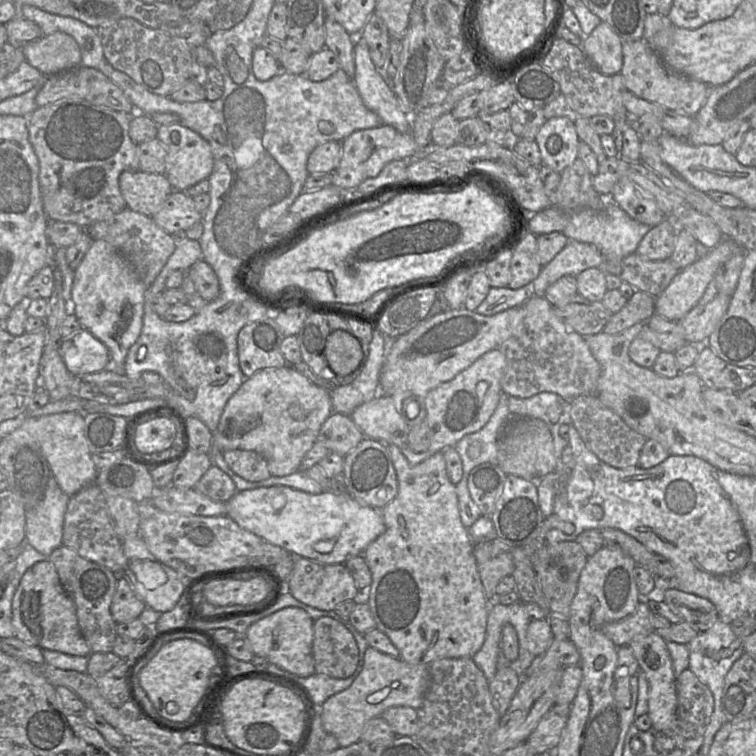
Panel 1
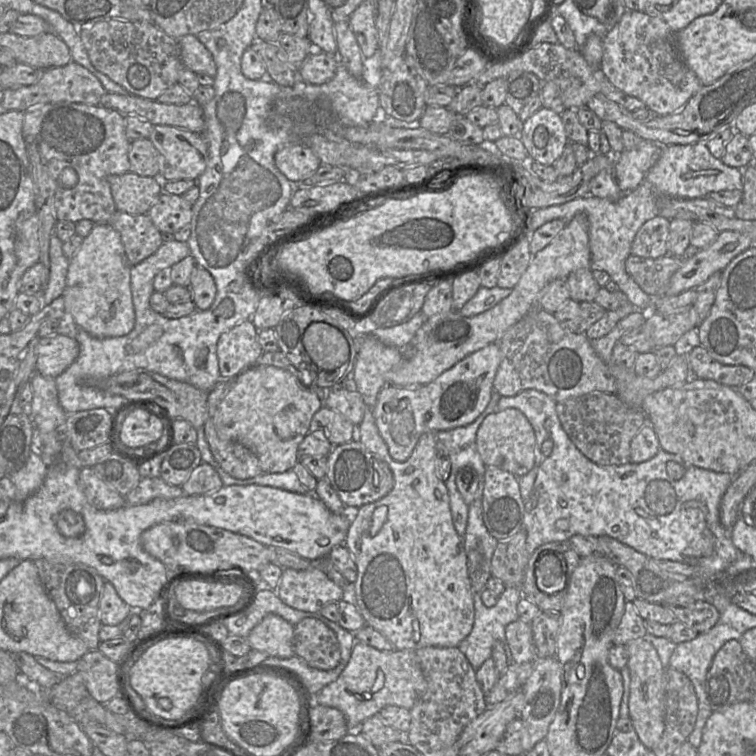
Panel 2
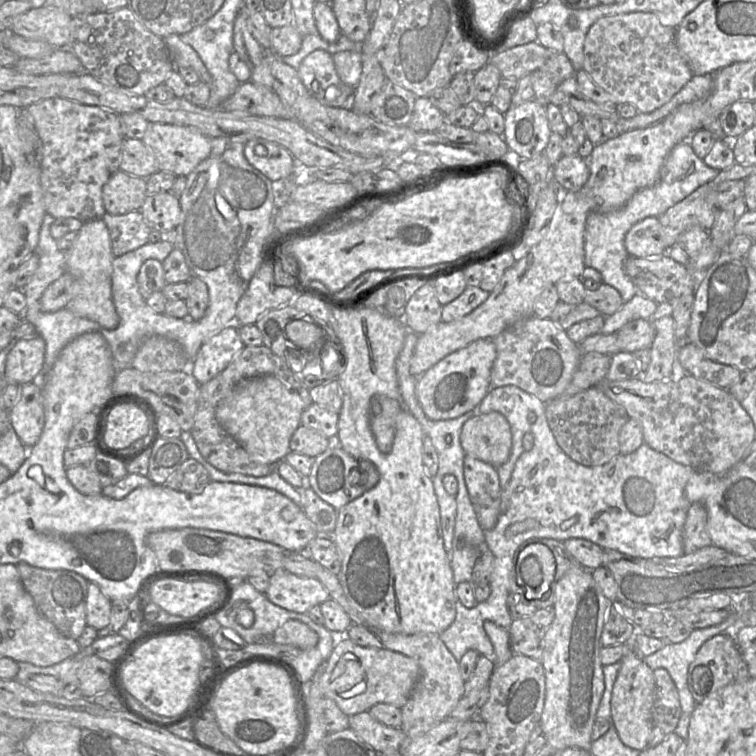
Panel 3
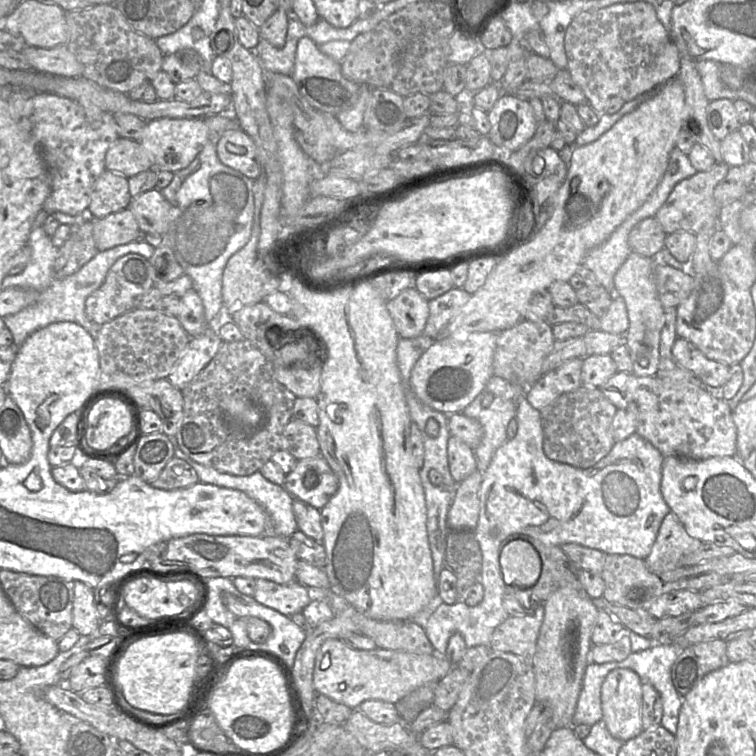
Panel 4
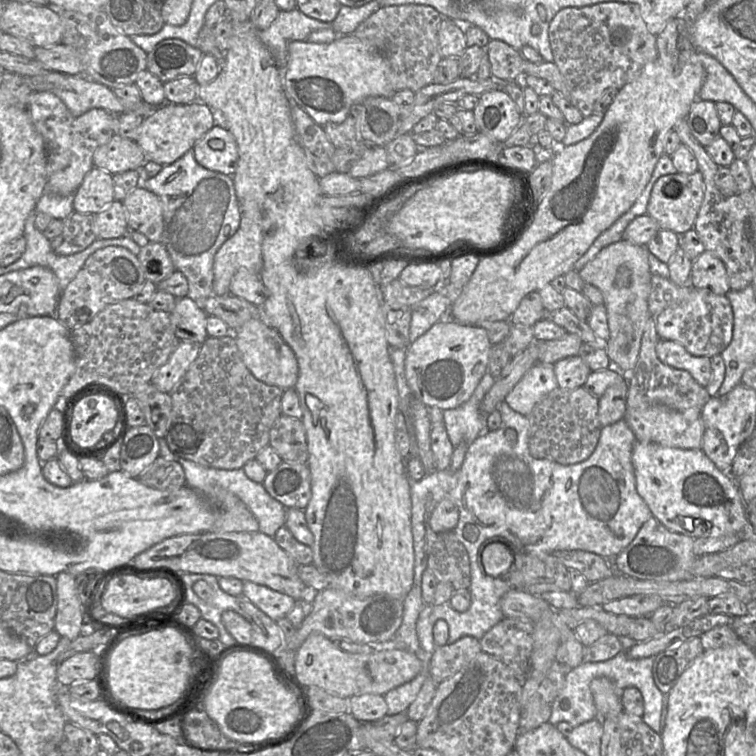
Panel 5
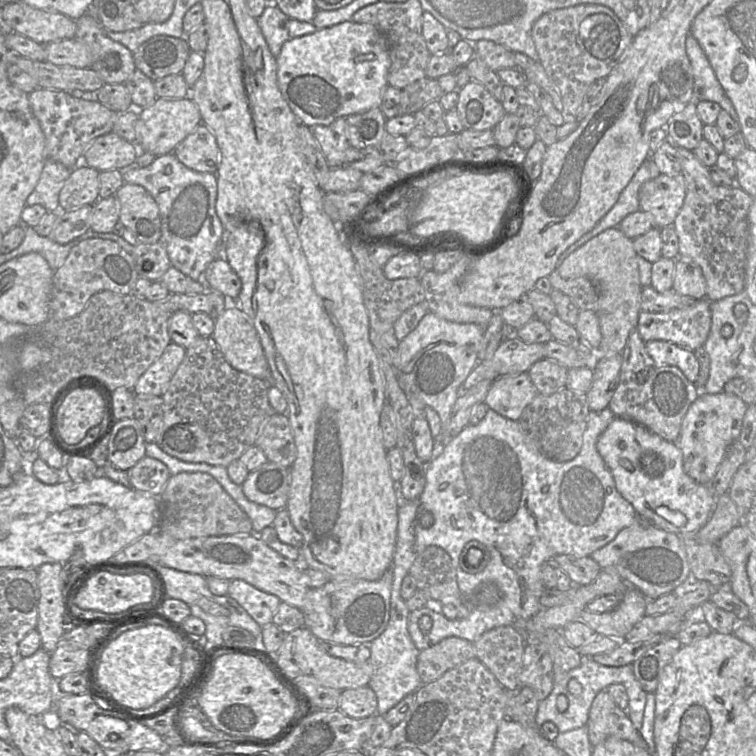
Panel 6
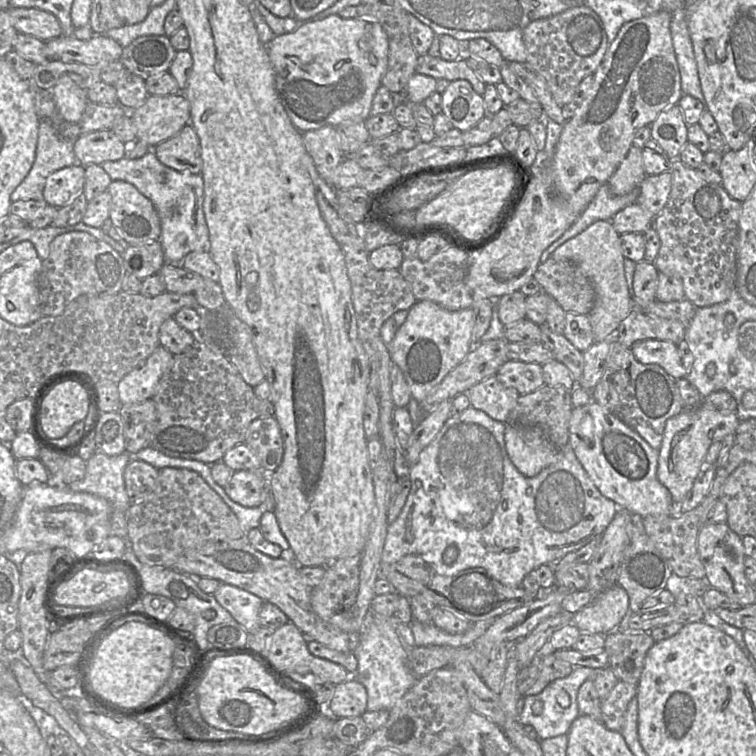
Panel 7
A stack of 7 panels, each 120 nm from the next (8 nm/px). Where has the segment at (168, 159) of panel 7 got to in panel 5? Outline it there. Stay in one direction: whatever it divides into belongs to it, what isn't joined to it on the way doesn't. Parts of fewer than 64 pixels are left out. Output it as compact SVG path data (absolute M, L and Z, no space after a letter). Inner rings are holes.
M213 126L192 149L196 162L208 170L232 176L237 168L238 149L233 134L219 126ZM219 139L224 142L222 150L212 149L209 140Z

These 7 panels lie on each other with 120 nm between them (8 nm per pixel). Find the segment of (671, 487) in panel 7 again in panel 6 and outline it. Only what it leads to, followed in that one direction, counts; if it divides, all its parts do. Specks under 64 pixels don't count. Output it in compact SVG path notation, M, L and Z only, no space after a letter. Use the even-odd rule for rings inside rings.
M725 392L700 393L690 405L681 422L679 436L673 443L682 452L685 473L694 481L700 484L711 482L727 449L738 440L748 407L738 396Z

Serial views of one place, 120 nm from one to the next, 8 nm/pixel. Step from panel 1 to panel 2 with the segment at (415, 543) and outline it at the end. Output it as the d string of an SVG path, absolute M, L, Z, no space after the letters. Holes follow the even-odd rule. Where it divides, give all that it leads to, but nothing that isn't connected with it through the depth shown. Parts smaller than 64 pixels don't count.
M374 335L357 338L353 380L355 391L361 394L367 406L363 420L356 426L358 441L389 466L393 475L393 488L383 498L357 509L344 545L351 552L357 566L357 579L353 583L356 605L366 625L378 630L397 650L416 650L426 646L458 647L473 628L475 608L465 539L455 530L449 493L436 471L436 434L422 434L411 456L404 462L395 461L376 428L372 411L380 390L390 385L389 373L401 361L402 350L383 343Z

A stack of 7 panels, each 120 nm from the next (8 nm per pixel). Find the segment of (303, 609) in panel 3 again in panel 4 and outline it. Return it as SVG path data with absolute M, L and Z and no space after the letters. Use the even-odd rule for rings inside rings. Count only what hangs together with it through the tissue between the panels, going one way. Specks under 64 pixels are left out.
M255 579L253 598L260 604L285 616L302 612L312 601L308 588L294 580L288 584L277 584L265 579Z

